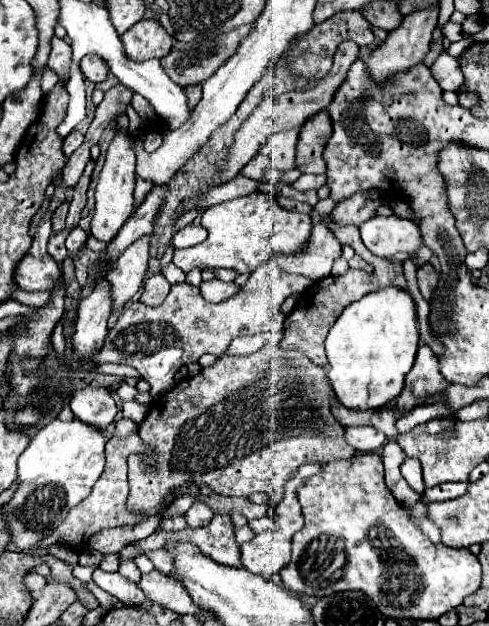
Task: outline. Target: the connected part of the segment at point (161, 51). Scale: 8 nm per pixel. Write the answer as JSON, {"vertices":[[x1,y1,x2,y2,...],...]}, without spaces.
{"vertices":[[154,19,138,21,120,39,124,43,126,57,134,61,162,59,170,53,170,47,172,47,172,37]]}

